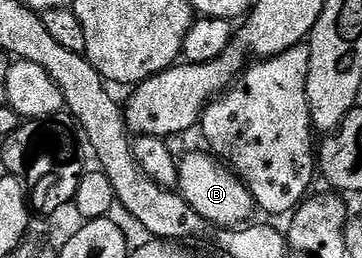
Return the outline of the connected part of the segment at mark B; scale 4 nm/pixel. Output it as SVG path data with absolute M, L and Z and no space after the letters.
M192 151L179 159L177 190L188 205L197 209L202 219L216 227L238 227L246 224L252 218L250 215L257 211L255 198L239 180L239 176L211 153Z

